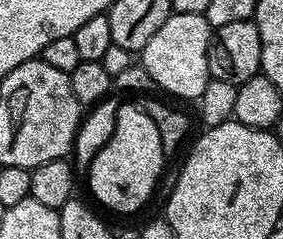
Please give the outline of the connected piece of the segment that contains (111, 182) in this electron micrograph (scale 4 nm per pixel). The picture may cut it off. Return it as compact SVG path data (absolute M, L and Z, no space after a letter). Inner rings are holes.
M123 102L116 108L112 135L86 167L87 186L105 209L116 210L119 214L131 214L150 200L163 174L163 161L165 155L157 125L139 104Z

